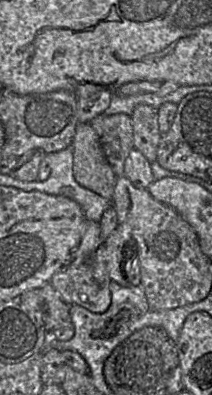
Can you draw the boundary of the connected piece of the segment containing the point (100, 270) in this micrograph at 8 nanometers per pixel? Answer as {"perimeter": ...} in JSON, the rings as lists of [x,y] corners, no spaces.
{"perimeter":[[[88,220],[85,232],[71,261],[51,278],[49,284],[69,305],[78,305],[94,313],[104,313],[111,304],[110,282],[100,225]]]}

